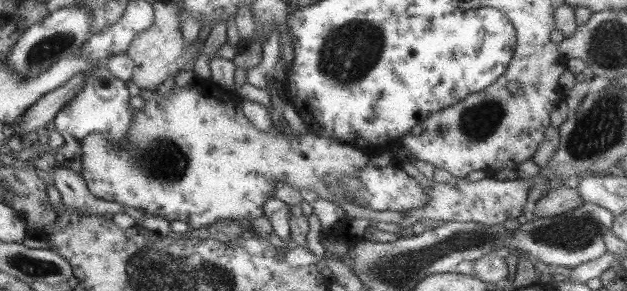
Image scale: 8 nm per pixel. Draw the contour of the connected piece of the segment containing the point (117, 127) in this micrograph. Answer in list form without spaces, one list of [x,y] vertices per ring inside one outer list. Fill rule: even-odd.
[[[106,67],[96,69],[84,81],[84,86],[80,88],[80,92],[69,103],[65,103],[52,118],[53,129],[63,138],[63,144],[49,152],[55,158],[54,167],[80,173],[81,139],[91,133],[99,133],[115,146],[123,144],[125,134],[132,127],[134,112],[134,109],[129,106],[129,97],[126,82],[111,75]]]

